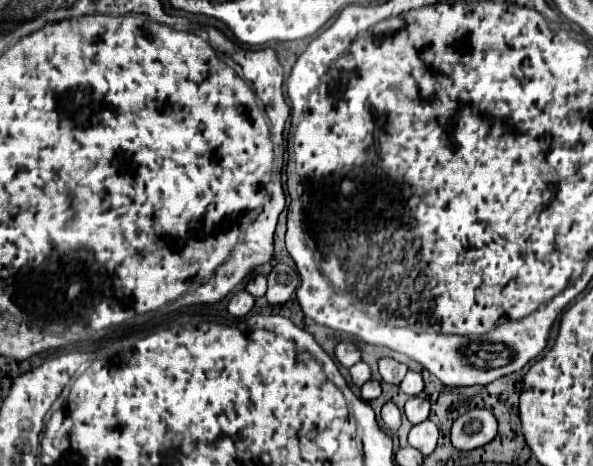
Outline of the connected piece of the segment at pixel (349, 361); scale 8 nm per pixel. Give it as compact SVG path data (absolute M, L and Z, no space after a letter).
M341 341L341 343L337 343L337 347L335 347L335 357L337 357L337 361L343 365L343 367L353 367L355 363L359 363L361 361L361 351L359 351L359 347L355 345L355 343L351 343L351 341Z

